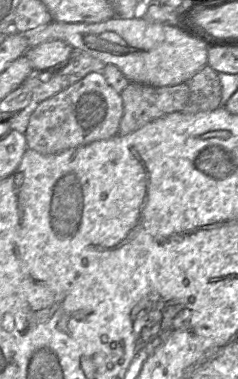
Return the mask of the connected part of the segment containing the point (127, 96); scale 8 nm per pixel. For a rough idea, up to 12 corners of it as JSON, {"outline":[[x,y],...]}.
{"outline":[[206,65],[180,84],[129,82],[118,134],[170,113],[221,106],[218,73]]}

